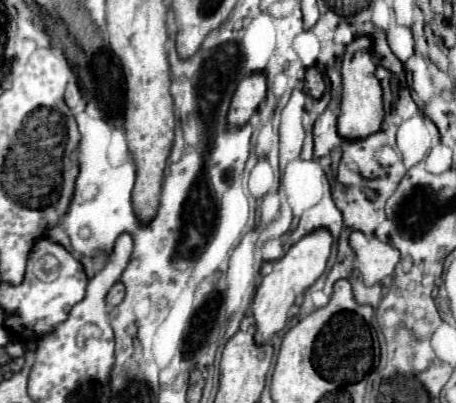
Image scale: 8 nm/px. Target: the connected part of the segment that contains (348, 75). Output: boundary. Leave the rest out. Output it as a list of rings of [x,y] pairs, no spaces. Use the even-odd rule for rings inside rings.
[[[357,35],[345,47],[343,55],[343,95],[341,95],[341,113],[337,121],[337,131],[345,139],[363,139],[371,133],[379,131],[383,123],[383,101],[381,101],[381,85],[375,77],[375,63],[373,63],[373,39],[367,35]]]

